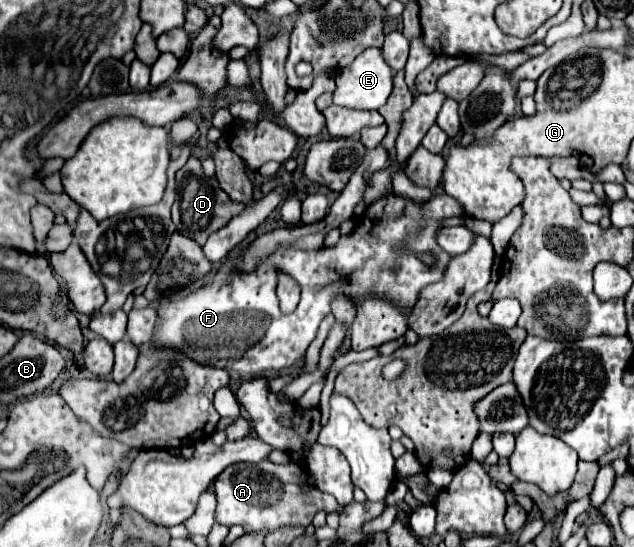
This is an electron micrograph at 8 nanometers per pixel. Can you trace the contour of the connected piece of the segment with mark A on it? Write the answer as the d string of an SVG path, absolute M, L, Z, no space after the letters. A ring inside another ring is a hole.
M271 461L261 463L235 463L227 467L215 479L215 495L217 495L217 511L215 519L221 525L243 525L249 531L275 531L283 525L309 525L319 509L325 513L337 511L341 513L341 505L327 495L317 491L307 483L307 475L297 463L275 465Z

